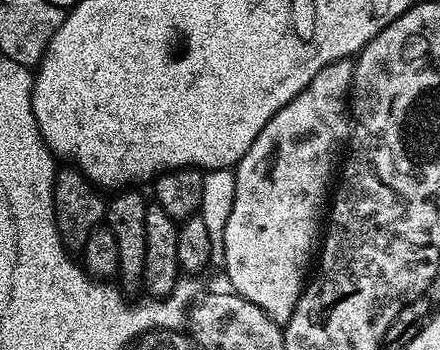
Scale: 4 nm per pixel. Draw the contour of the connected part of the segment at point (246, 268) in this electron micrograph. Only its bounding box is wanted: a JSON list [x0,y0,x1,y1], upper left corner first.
[224,57,354,325]

